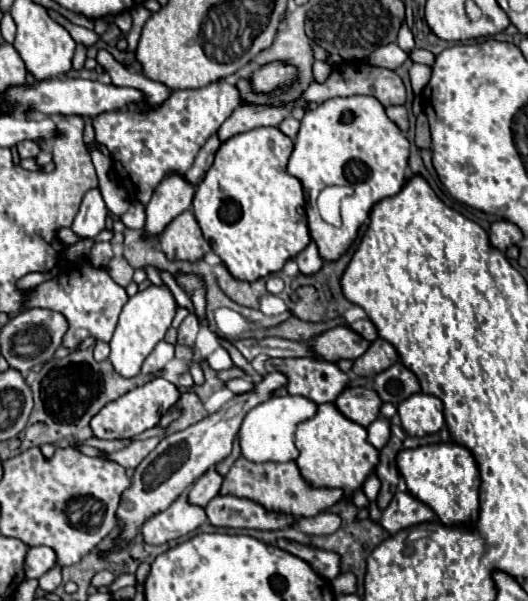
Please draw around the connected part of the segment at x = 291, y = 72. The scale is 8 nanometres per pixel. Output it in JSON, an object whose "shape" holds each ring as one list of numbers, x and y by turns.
{"shape":[[269,63,257,69,251,75,251,83,255,91,271,91,273,87,287,85,295,79,295,67,285,65,285,63]]}

